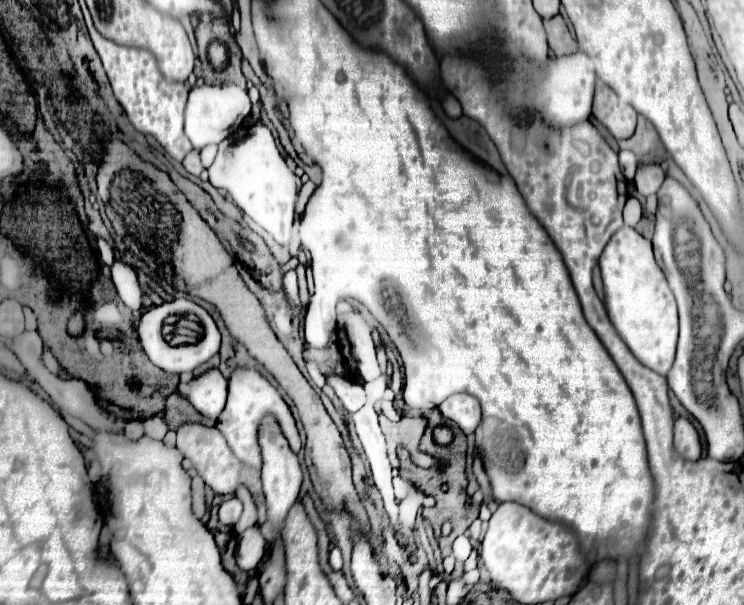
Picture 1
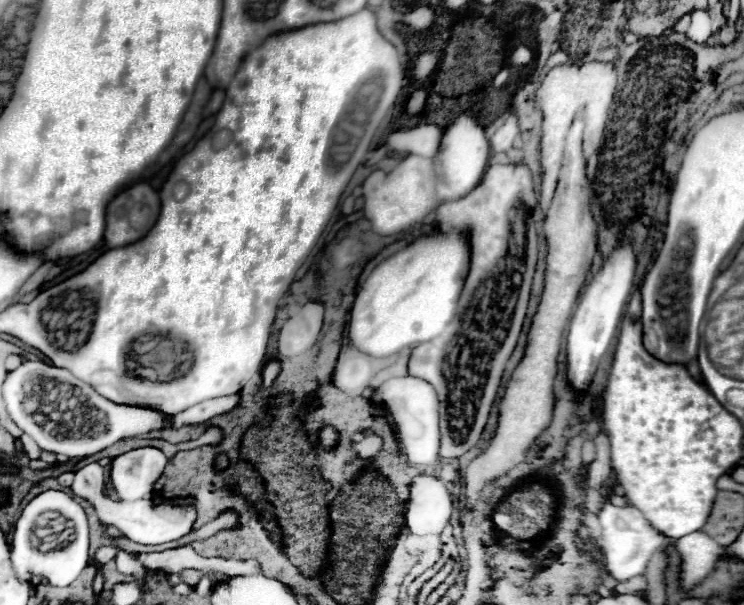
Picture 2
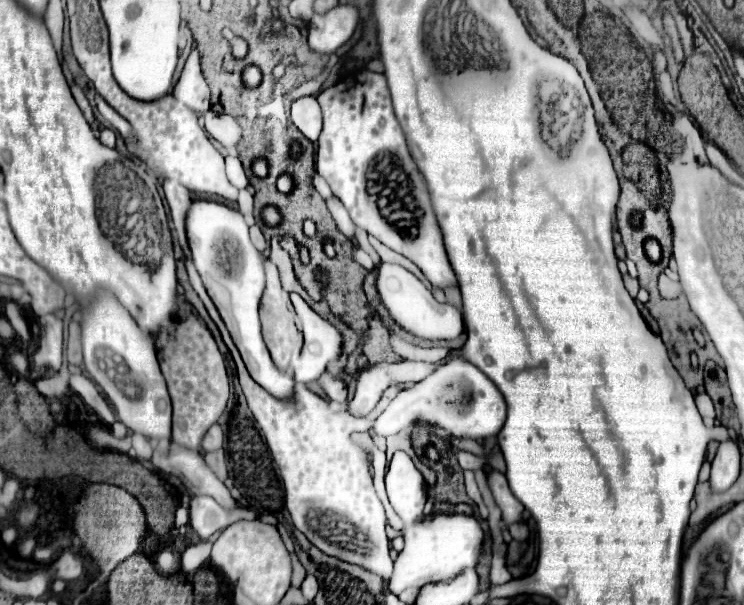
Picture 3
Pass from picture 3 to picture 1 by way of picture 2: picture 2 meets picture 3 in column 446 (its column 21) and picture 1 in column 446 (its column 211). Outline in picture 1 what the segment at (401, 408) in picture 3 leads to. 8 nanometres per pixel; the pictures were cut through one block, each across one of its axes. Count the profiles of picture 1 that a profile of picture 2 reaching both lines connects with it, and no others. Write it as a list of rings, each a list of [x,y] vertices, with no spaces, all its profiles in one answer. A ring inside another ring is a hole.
[[[454,394],[438,406],[444,418],[458,424],[464,434],[472,434],[480,424],[480,402],[470,394]]]

